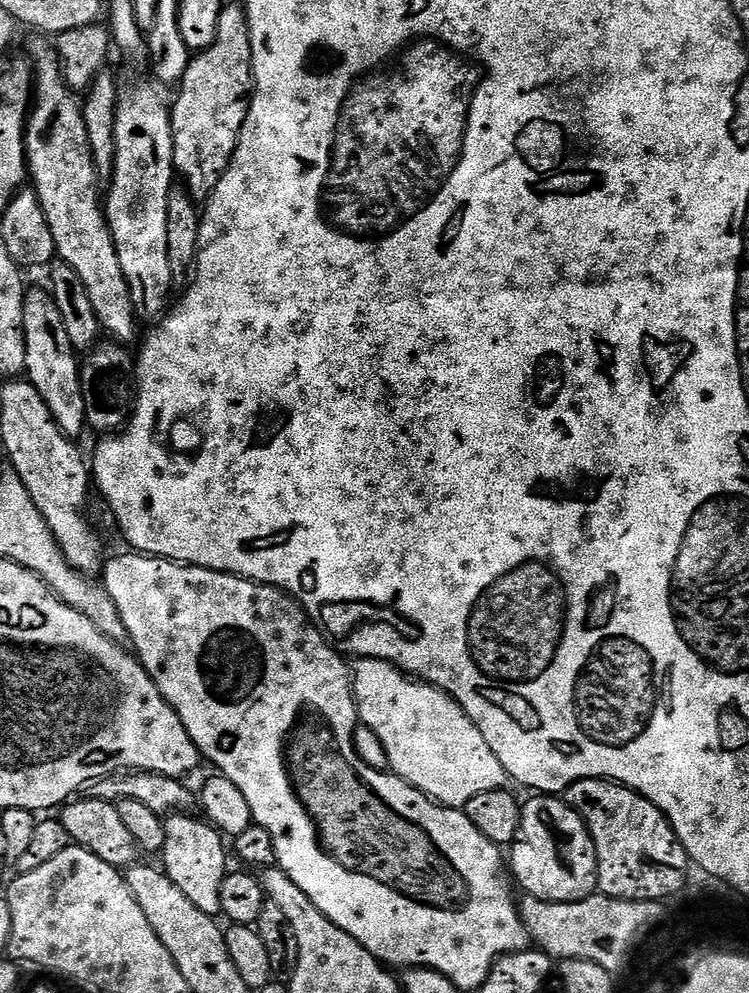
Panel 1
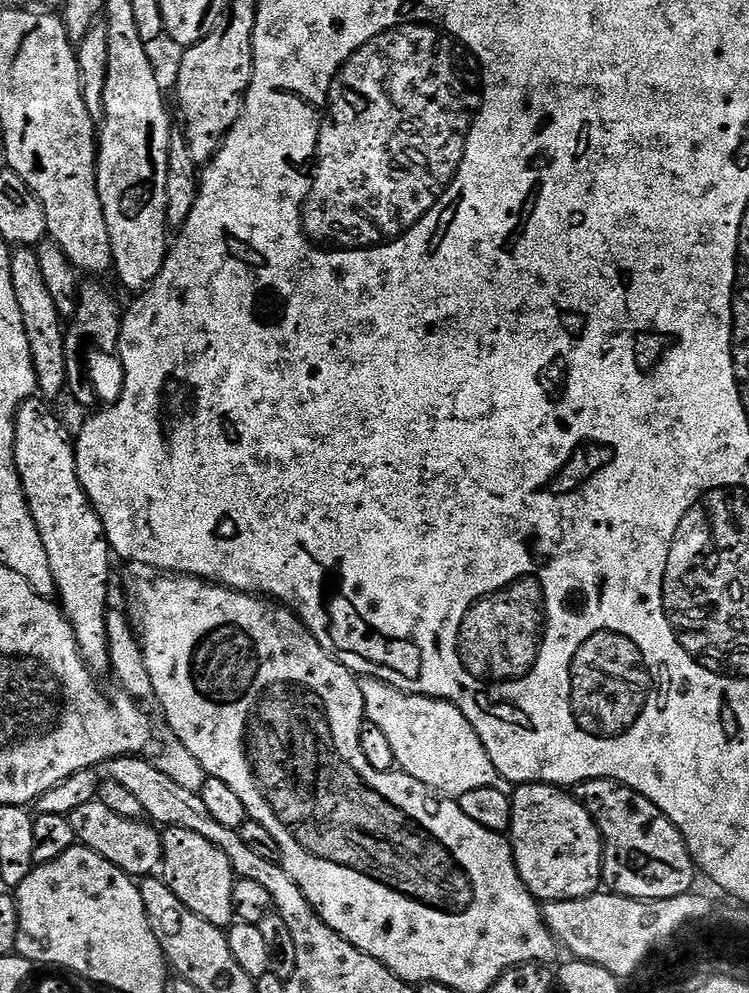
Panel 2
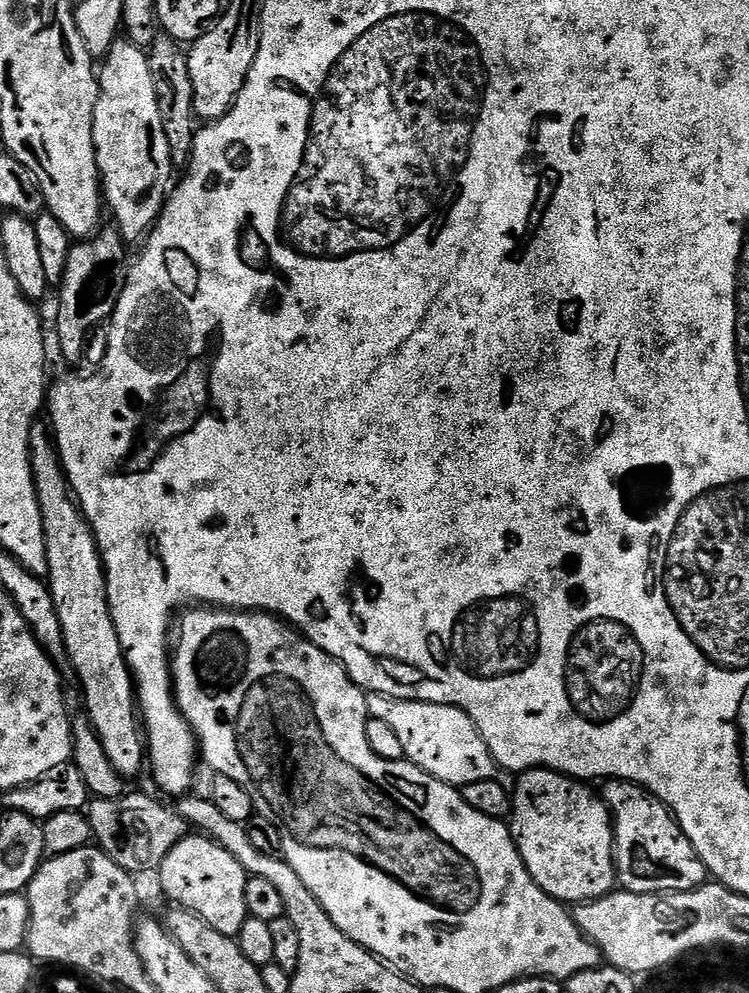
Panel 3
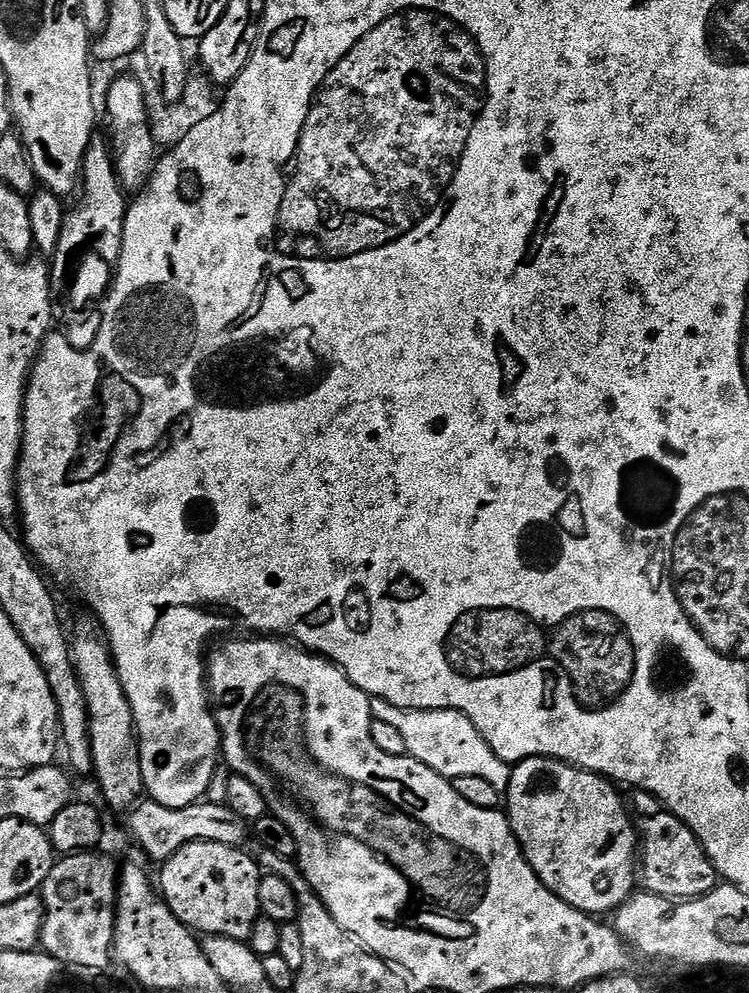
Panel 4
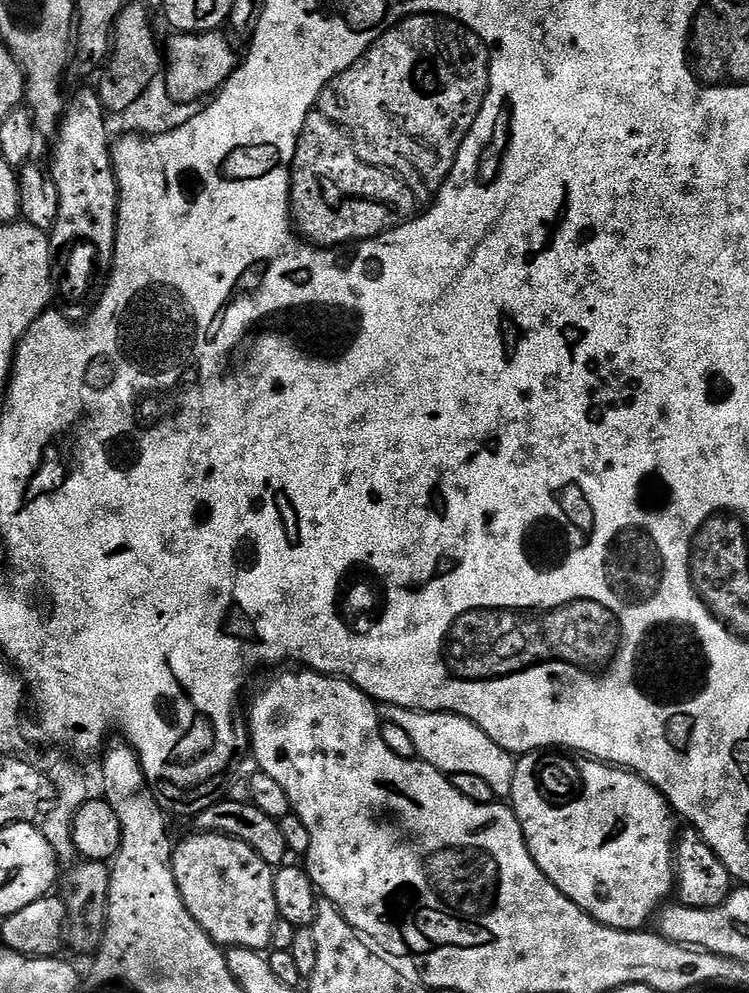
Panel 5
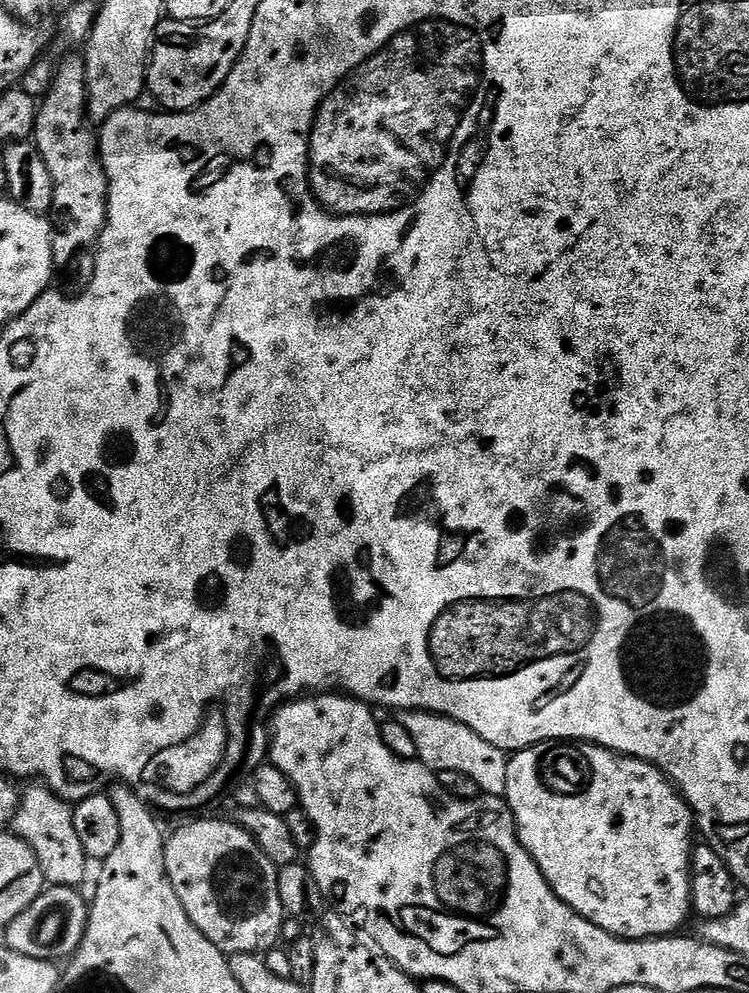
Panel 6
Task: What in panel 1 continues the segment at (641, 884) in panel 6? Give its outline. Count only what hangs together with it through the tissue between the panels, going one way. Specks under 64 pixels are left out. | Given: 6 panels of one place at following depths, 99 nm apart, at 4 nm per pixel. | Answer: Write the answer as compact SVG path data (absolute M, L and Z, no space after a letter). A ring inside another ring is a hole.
M532 794L529 800L523 801L520 809L520 821L518 822L518 834L513 838L510 851L512 851L512 860L510 856L510 872L516 875L518 883L524 887L523 891L529 896L537 896L539 900L547 900L549 904L572 904L575 900L584 900L586 897L593 895L597 891L596 887L596 851L594 842L588 833L588 827L584 825L584 817L580 815L577 809L565 804L563 799L557 798L552 794Z

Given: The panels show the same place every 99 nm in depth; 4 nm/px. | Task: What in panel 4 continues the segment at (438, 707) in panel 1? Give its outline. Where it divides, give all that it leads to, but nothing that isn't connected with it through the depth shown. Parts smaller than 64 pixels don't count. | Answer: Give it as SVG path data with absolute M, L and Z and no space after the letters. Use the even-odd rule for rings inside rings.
M372 700L373 717L382 722L390 722L402 734L406 742L409 756L418 762L430 766L440 776L454 781L458 778L467 778L474 774L478 778L486 778L494 790L501 794L507 793L512 777L512 768L482 738L482 734L461 712L449 712L446 708L437 708L430 712L423 712L417 708L395 708L385 700Z

